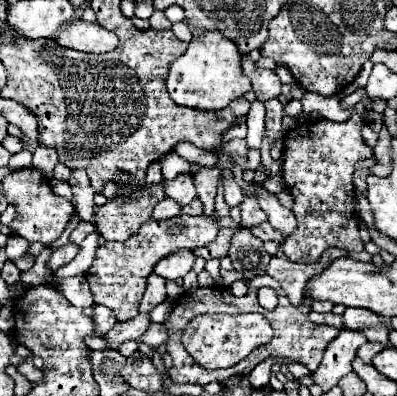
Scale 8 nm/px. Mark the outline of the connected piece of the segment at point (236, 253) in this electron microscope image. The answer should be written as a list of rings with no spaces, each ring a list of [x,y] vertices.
[[[247,228],[237,230],[231,238],[229,258],[233,262],[233,268],[237,272],[243,272],[249,280],[259,274],[265,274],[265,268],[271,260],[271,256],[263,248],[263,242],[253,236]]]

